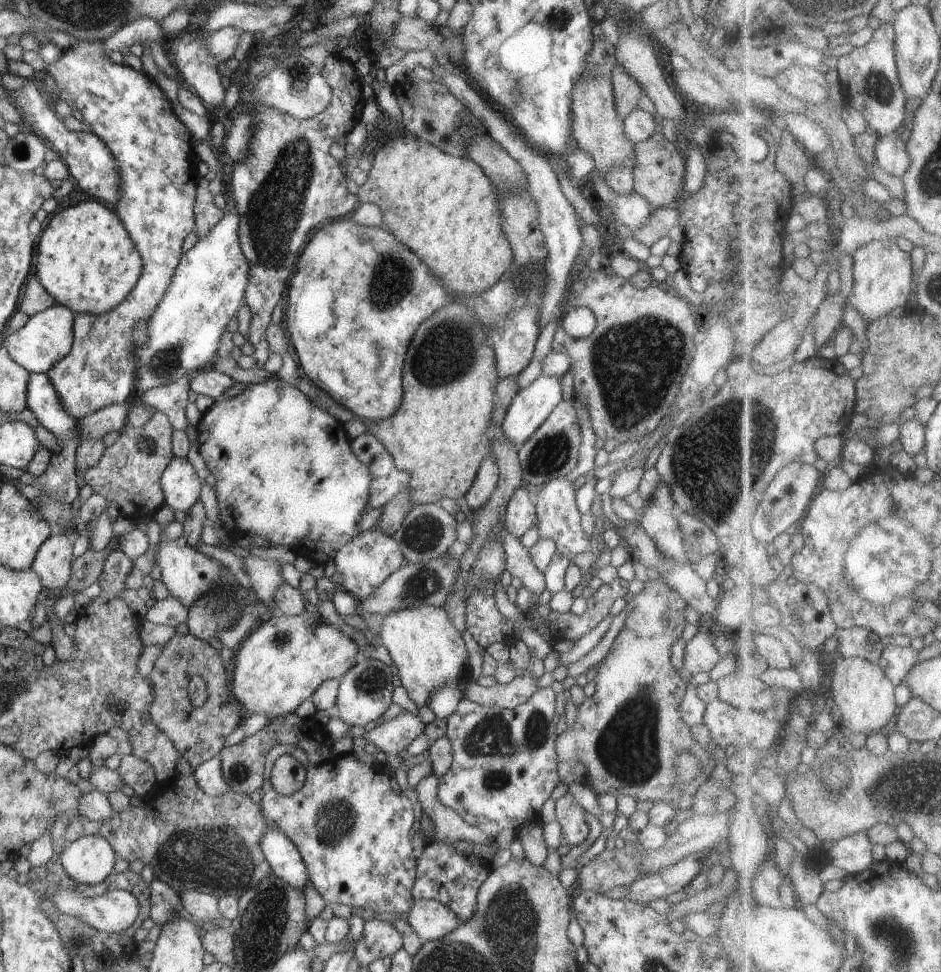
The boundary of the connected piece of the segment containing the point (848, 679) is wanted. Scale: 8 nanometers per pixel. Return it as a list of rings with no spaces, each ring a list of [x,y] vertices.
[[[844,657],[834,664],[834,700],[842,710],[843,722],[840,728],[846,732],[855,731],[871,736],[884,730],[898,712],[896,687],[881,664],[862,657]]]

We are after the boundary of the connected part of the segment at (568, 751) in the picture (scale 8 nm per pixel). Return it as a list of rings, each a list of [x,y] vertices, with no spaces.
[[[648,580],[644,582],[644,588],[636,595],[633,596],[632,600],[626,604],[624,611],[626,612],[625,624],[618,636],[614,639],[613,645],[610,649],[609,654],[601,662],[594,683],[596,684],[594,695],[590,698],[585,698],[582,705],[578,707],[578,714],[576,716],[576,722],[572,728],[567,728],[561,736],[558,736],[554,742],[557,755],[560,761],[568,760],[571,764],[576,759],[582,764],[590,776],[589,788],[593,789],[595,793],[610,794],[610,796],[618,797],[626,794],[626,796],[633,796],[636,801],[643,800],[658,800],[658,792],[666,792],[666,788],[670,788],[672,791],[673,787],[673,775],[674,775],[674,760],[682,754],[682,752],[690,752],[694,754],[700,760],[702,764],[702,778],[704,780],[710,779],[712,776],[719,774],[721,755],[717,752],[714,747],[709,749],[708,746],[702,746],[690,733],[690,727],[686,724],[685,720],[681,715],[681,704],[686,694],[686,683],[680,674],[677,673],[676,668],[670,661],[670,655],[672,654],[672,645],[682,636],[687,620],[685,610],[687,608],[686,602],[683,598],[680,598],[674,590],[670,590],[670,587],[662,580]]]

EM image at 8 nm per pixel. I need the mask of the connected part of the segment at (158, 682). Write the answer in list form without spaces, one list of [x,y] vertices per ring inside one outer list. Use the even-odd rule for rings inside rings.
[[[190,633],[186,636],[175,634],[164,646],[162,651],[157,653],[157,659],[152,672],[146,677],[152,685],[154,702],[150,706],[150,722],[166,734],[178,749],[179,754],[187,760],[193,769],[198,768],[201,762],[210,760],[224,748],[224,740],[243,724],[245,714],[242,710],[242,704],[234,700],[230,688],[230,676],[226,673],[225,666],[222,663],[222,656],[214,649],[210,643],[204,642]],[[193,676],[202,676],[208,686],[208,699],[202,707],[195,707],[188,698],[188,684]]]

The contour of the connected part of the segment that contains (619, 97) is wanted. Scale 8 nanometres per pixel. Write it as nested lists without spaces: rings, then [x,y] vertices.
[[[616,63],[611,76],[614,91],[614,104],[616,104],[616,116],[624,120],[638,106],[638,100],[644,96],[644,90],[634,78]]]

